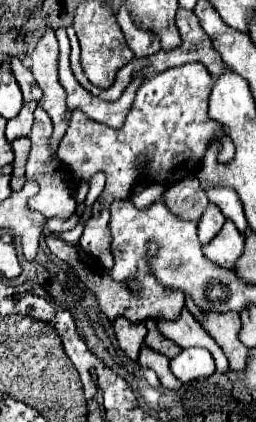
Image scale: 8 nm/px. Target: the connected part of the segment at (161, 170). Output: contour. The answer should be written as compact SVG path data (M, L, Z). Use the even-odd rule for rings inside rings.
M198 62L184 64L180 68L168 68L166 72L160 72L160 74L154 74L152 78L146 78L144 84L138 88L136 100L132 104L132 110L126 116L126 122L124 122L124 126L120 130L114 130L114 128L110 128L106 124L98 124L94 120L86 118L86 114L80 112L80 110L72 112L68 130L66 130L64 138L62 138L56 154L58 154L58 160L72 170L72 176L82 180L82 182L90 182L96 172L104 172L106 174L106 188L104 188L104 192L100 196L100 202L96 200L94 206L92 206L92 216L90 216L90 220L84 226L79 245L90 256L94 256L100 264L104 264L108 270L114 264L111 252L112 237L108 227L110 204L114 200L126 200L136 184L158 182L158 184L170 186L170 184L176 184L180 180L184 180L186 176L194 176L198 172L198 164L202 162L206 150L214 144L216 134L222 132L222 126L212 122L208 118L208 112L206 112L208 110L208 96L210 96L210 90L212 90L212 82L214 80L208 74L208 70L202 64L198 64Z

